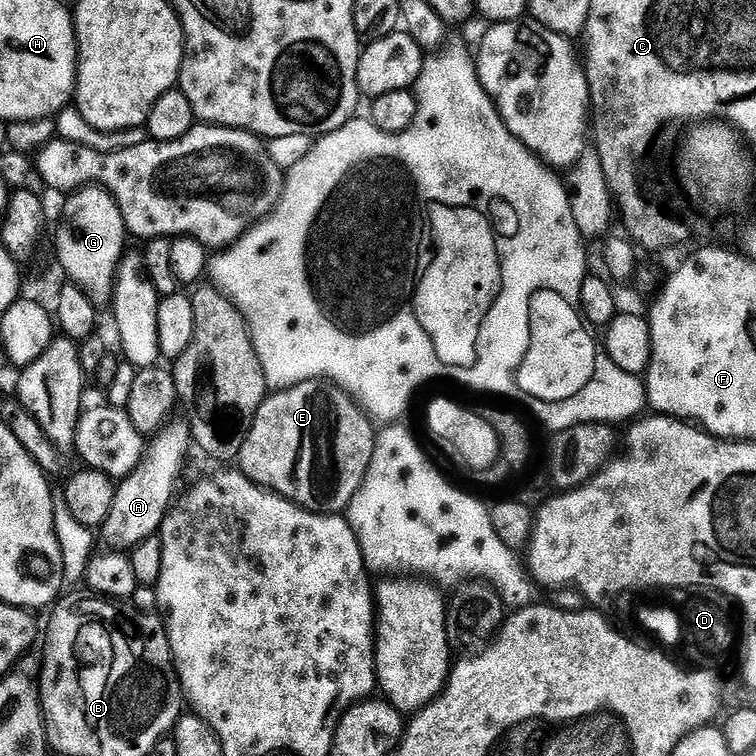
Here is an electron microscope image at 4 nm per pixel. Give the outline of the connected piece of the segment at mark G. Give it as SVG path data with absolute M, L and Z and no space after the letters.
M89 186L71 193L65 200L68 201L64 204L64 221L56 236L56 256L60 259L57 260L58 266L94 305L111 305L120 262L126 255L126 229L116 198L104 191L103 187Z

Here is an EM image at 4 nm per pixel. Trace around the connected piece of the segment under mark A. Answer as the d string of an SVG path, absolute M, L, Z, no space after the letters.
M172 422L152 441L147 445L146 455L139 467L116 484L114 506L110 506L110 514L102 525L104 540L109 544L109 549L132 550L128 548L150 539L151 536L153 539L159 533L160 523L167 516L168 509L174 503L174 497L177 495L176 475L179 474L188 454L188 444L190 448L193 443L192 433L187 423Z

